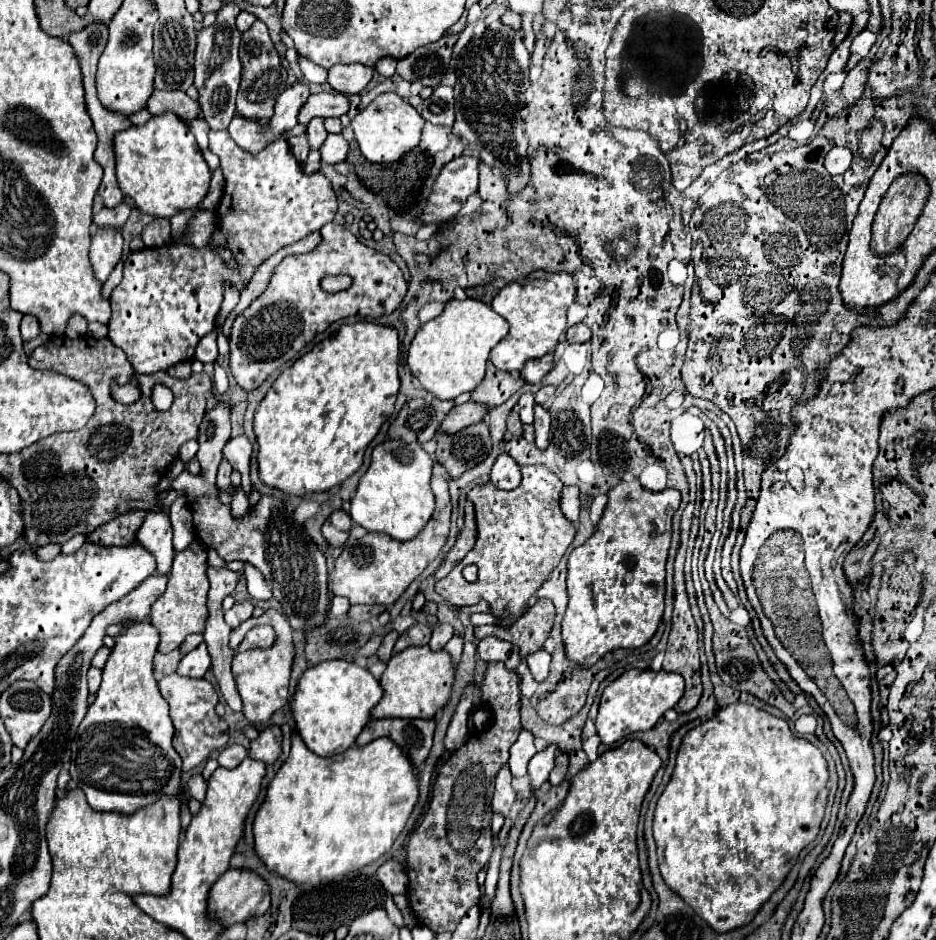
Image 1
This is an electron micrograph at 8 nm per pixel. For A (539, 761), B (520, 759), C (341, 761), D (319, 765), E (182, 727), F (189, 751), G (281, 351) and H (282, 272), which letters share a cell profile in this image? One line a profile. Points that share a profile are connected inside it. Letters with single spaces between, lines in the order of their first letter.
A
B
C D
E F
G H

